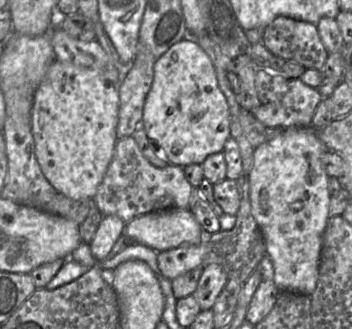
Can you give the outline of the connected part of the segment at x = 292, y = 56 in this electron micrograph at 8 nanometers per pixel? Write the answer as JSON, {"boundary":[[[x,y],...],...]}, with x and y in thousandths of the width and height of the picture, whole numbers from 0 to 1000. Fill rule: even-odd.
{"boundary":[[[810,49],[784,52],[747,88],[741,128],[781,170],[869,210],[909,210],[932,173],[895,73]]]}

